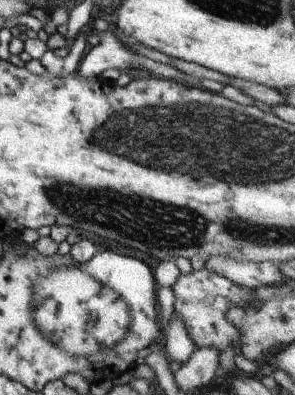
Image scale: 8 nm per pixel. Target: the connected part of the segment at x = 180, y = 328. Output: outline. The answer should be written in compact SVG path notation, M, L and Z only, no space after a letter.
M173 313L163 330L162 345L164 352L167 353L167 356L172 361L172 365L176 368L187 360L187 357L194 349L185 325L179 319L176 319Z

